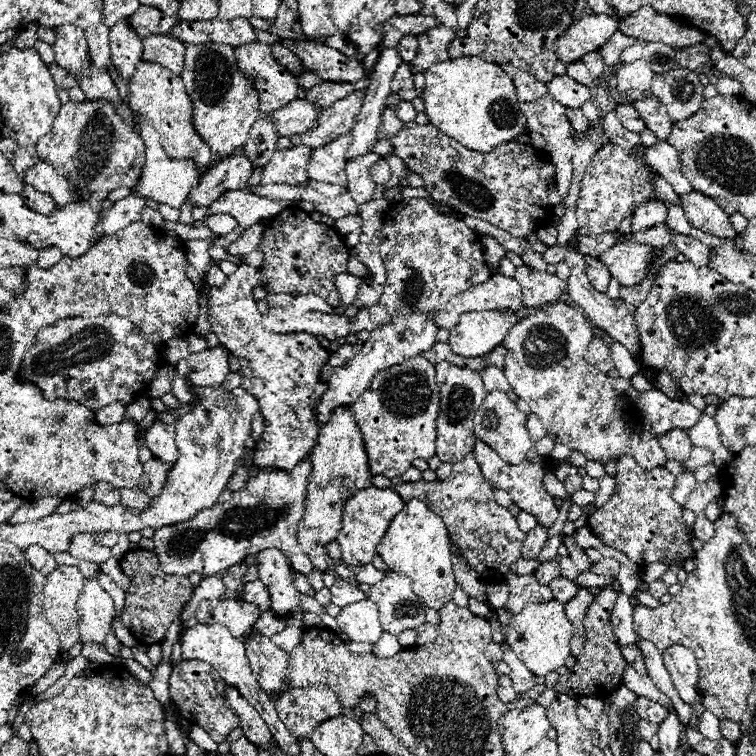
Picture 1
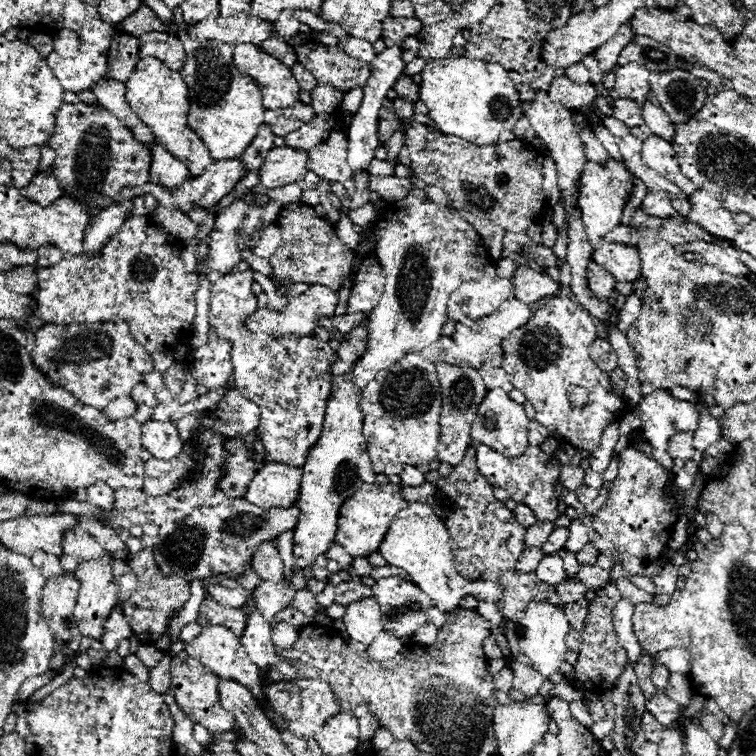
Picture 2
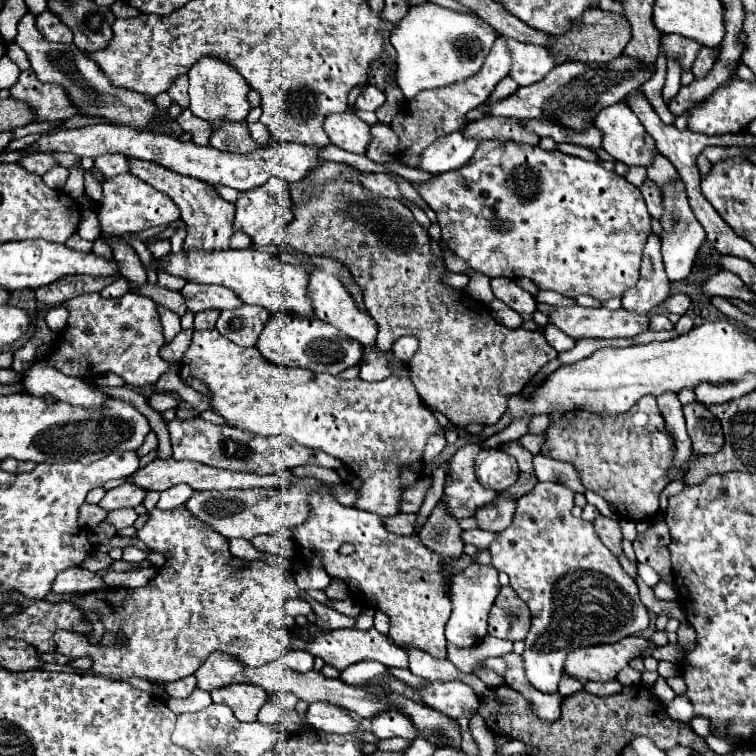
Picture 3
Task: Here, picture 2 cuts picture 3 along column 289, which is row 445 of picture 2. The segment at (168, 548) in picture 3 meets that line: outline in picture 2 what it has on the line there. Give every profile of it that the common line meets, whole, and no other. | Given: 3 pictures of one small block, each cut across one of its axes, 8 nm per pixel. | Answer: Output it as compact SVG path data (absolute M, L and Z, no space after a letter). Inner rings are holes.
M556 296L540 308L534 308L532 318L502 340L502 368L514 388L536 408L536 422L546 426L552 434L566 438L572 446L590 452L598 448L604 428L614 422L620 406L620 398L614 394L608 374L600 370L588 354L594 340L596 326L592 316L568 296ZM570 386L582 386L588 392L588 402L578 410L572 410L568 400Z

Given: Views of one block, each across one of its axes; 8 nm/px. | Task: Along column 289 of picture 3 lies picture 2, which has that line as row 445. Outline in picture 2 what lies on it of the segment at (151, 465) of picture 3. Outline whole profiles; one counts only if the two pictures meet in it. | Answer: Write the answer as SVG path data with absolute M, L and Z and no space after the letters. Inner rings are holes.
M472 444L476 448L476 462L478 462L478 470L486 476L486 480L492 486L500 486L506 488L510 498L516 502L526 502L538 520L556 520L560 516L558 512L558 496L554 492L554 480L558 478L560 472L560 464L550 458L548 454L544 454L538 446L528 446L528 450L520 456L520 458L506 458L504 454L498 454L496 450L492 450L490 446Z

